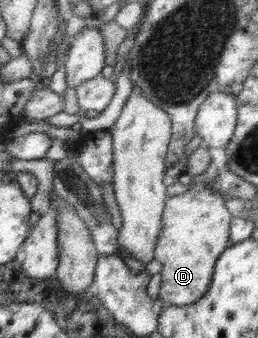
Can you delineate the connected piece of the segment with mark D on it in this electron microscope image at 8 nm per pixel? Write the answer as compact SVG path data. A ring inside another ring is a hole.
M208 186L166 199L163 229L154 249L154 259L161 263L159 299L167 305L186 306L205 295L216 261L223 250L232 245L229 239L232 219L223 195Z

